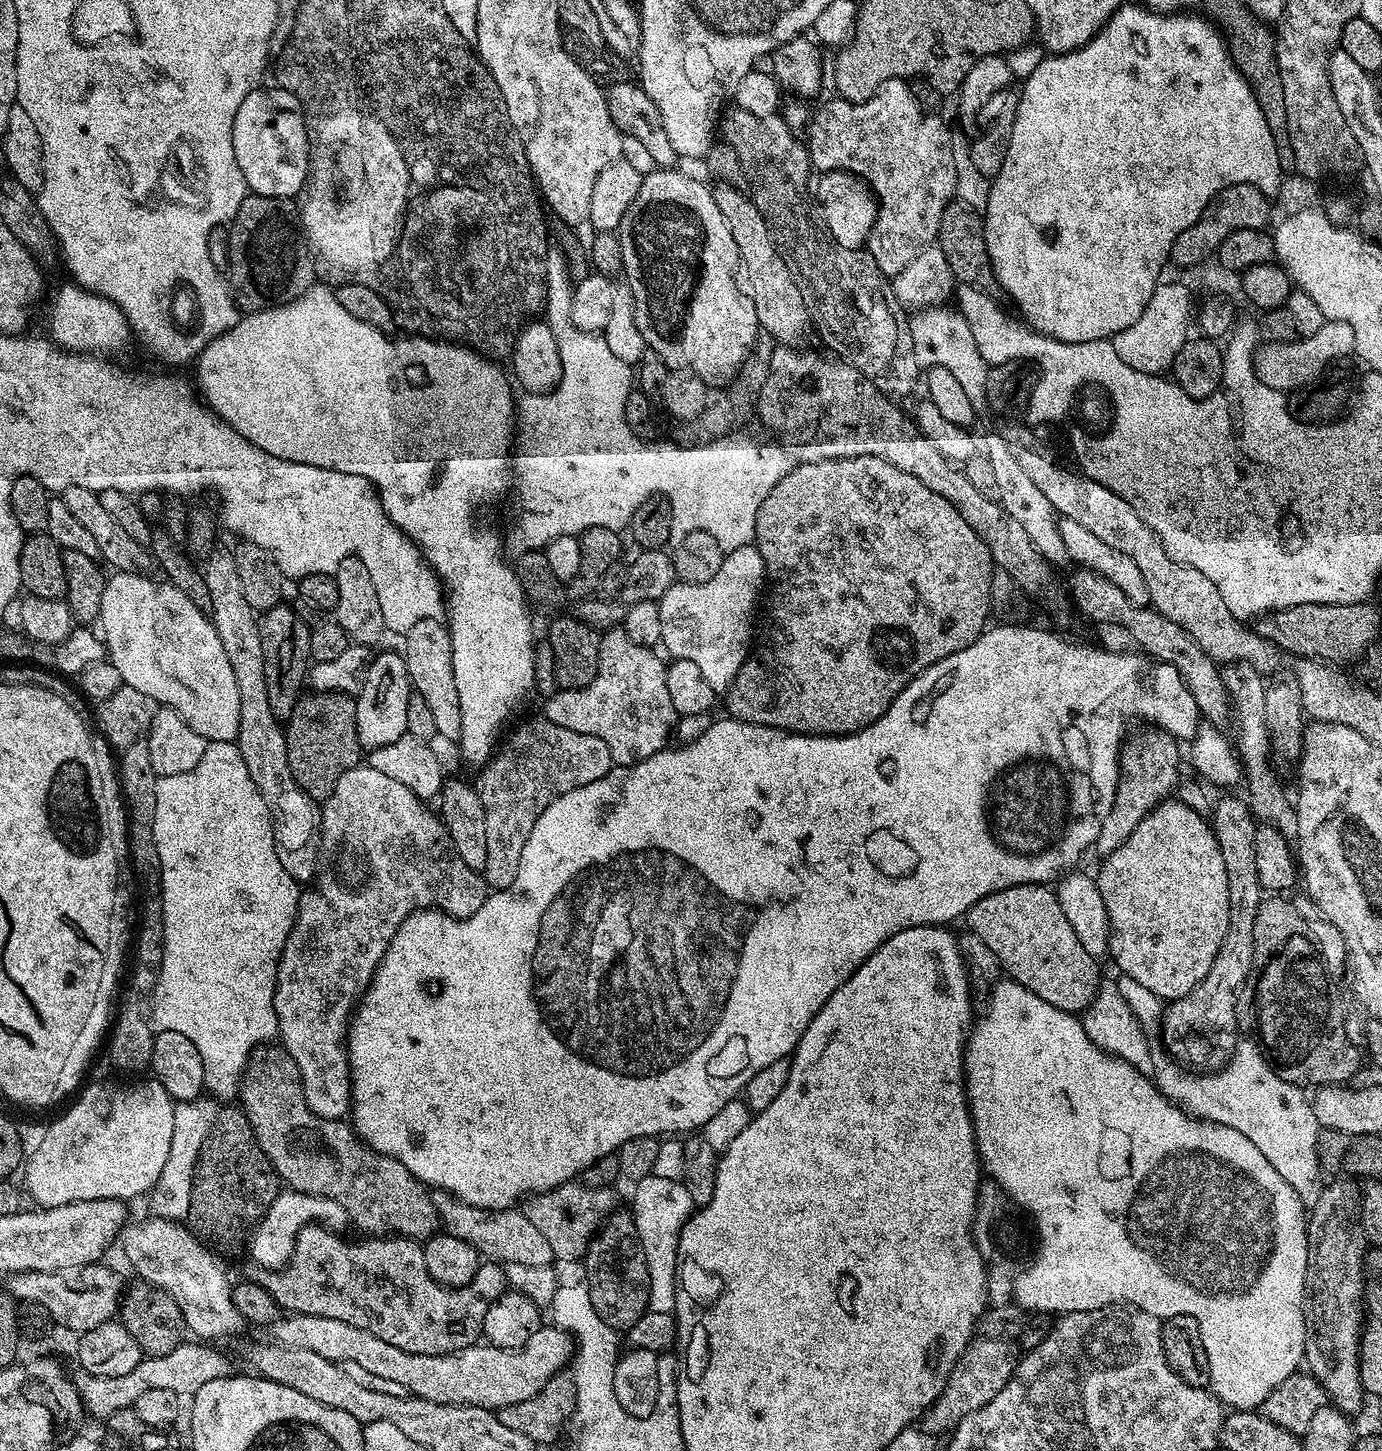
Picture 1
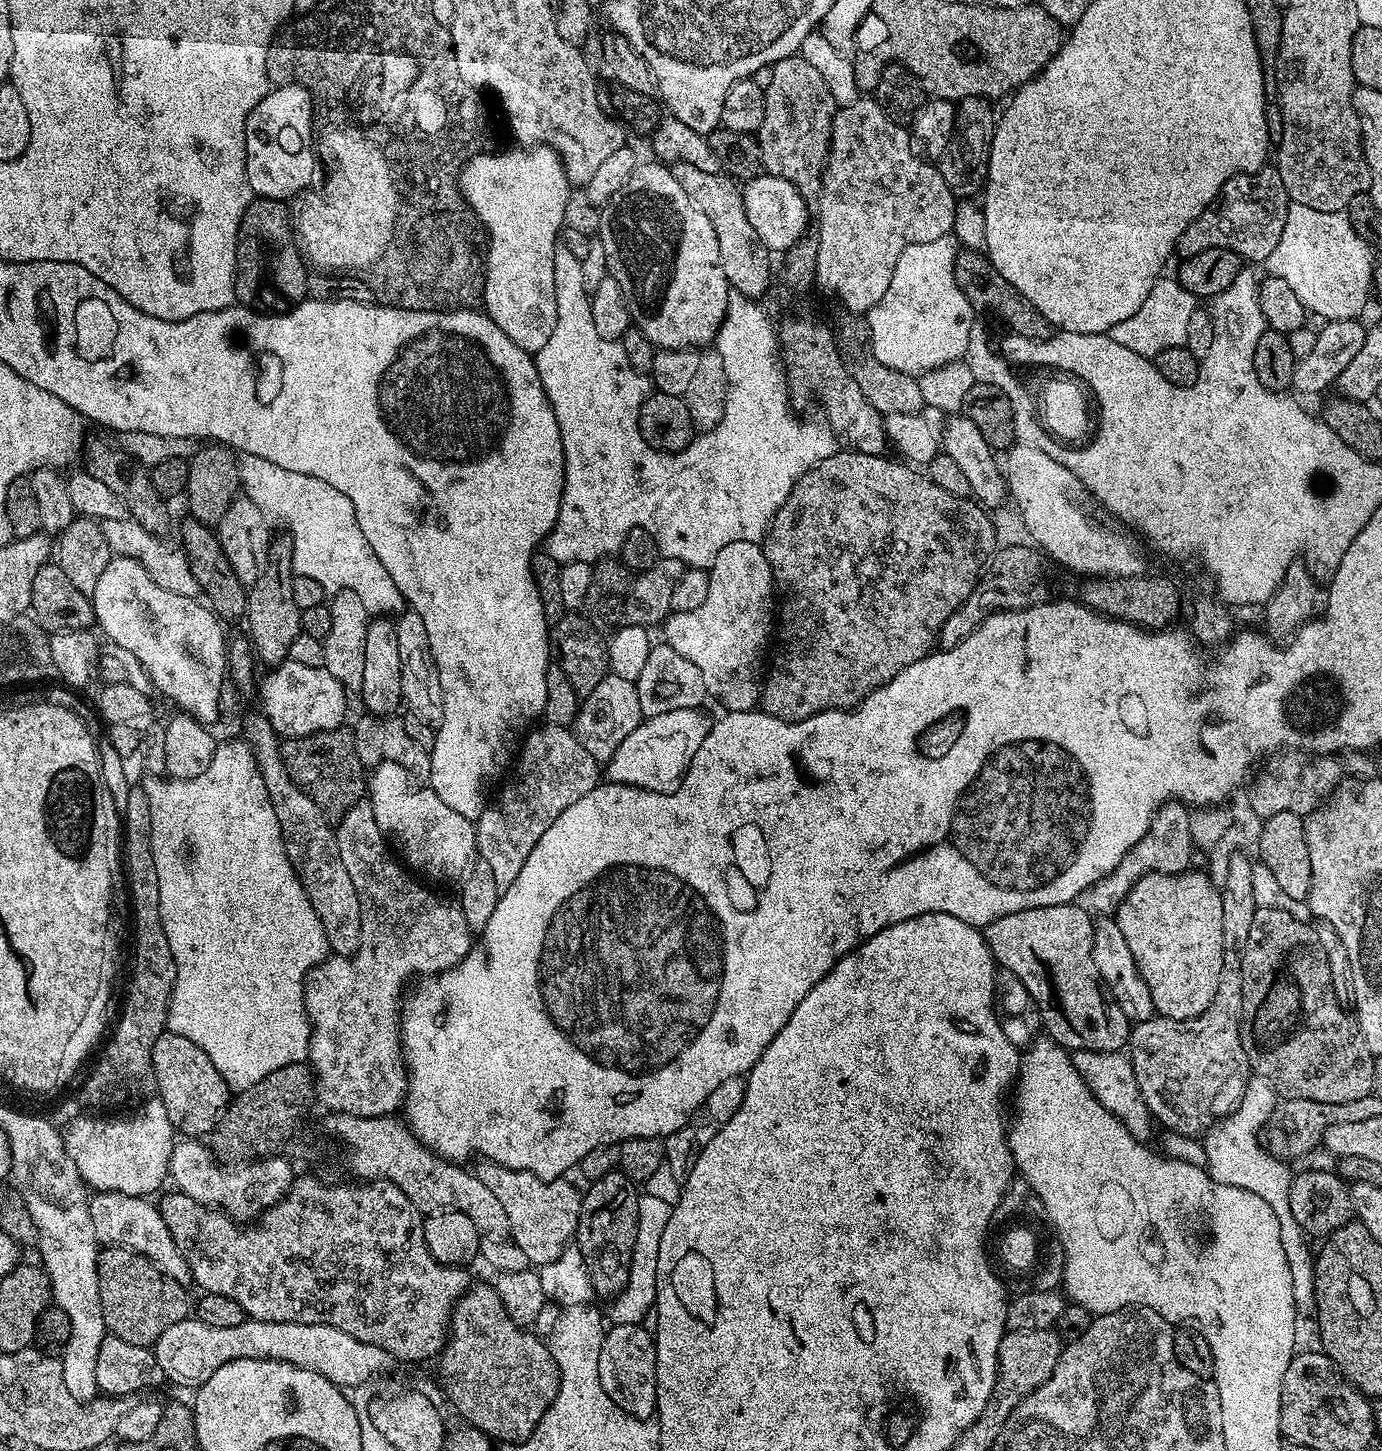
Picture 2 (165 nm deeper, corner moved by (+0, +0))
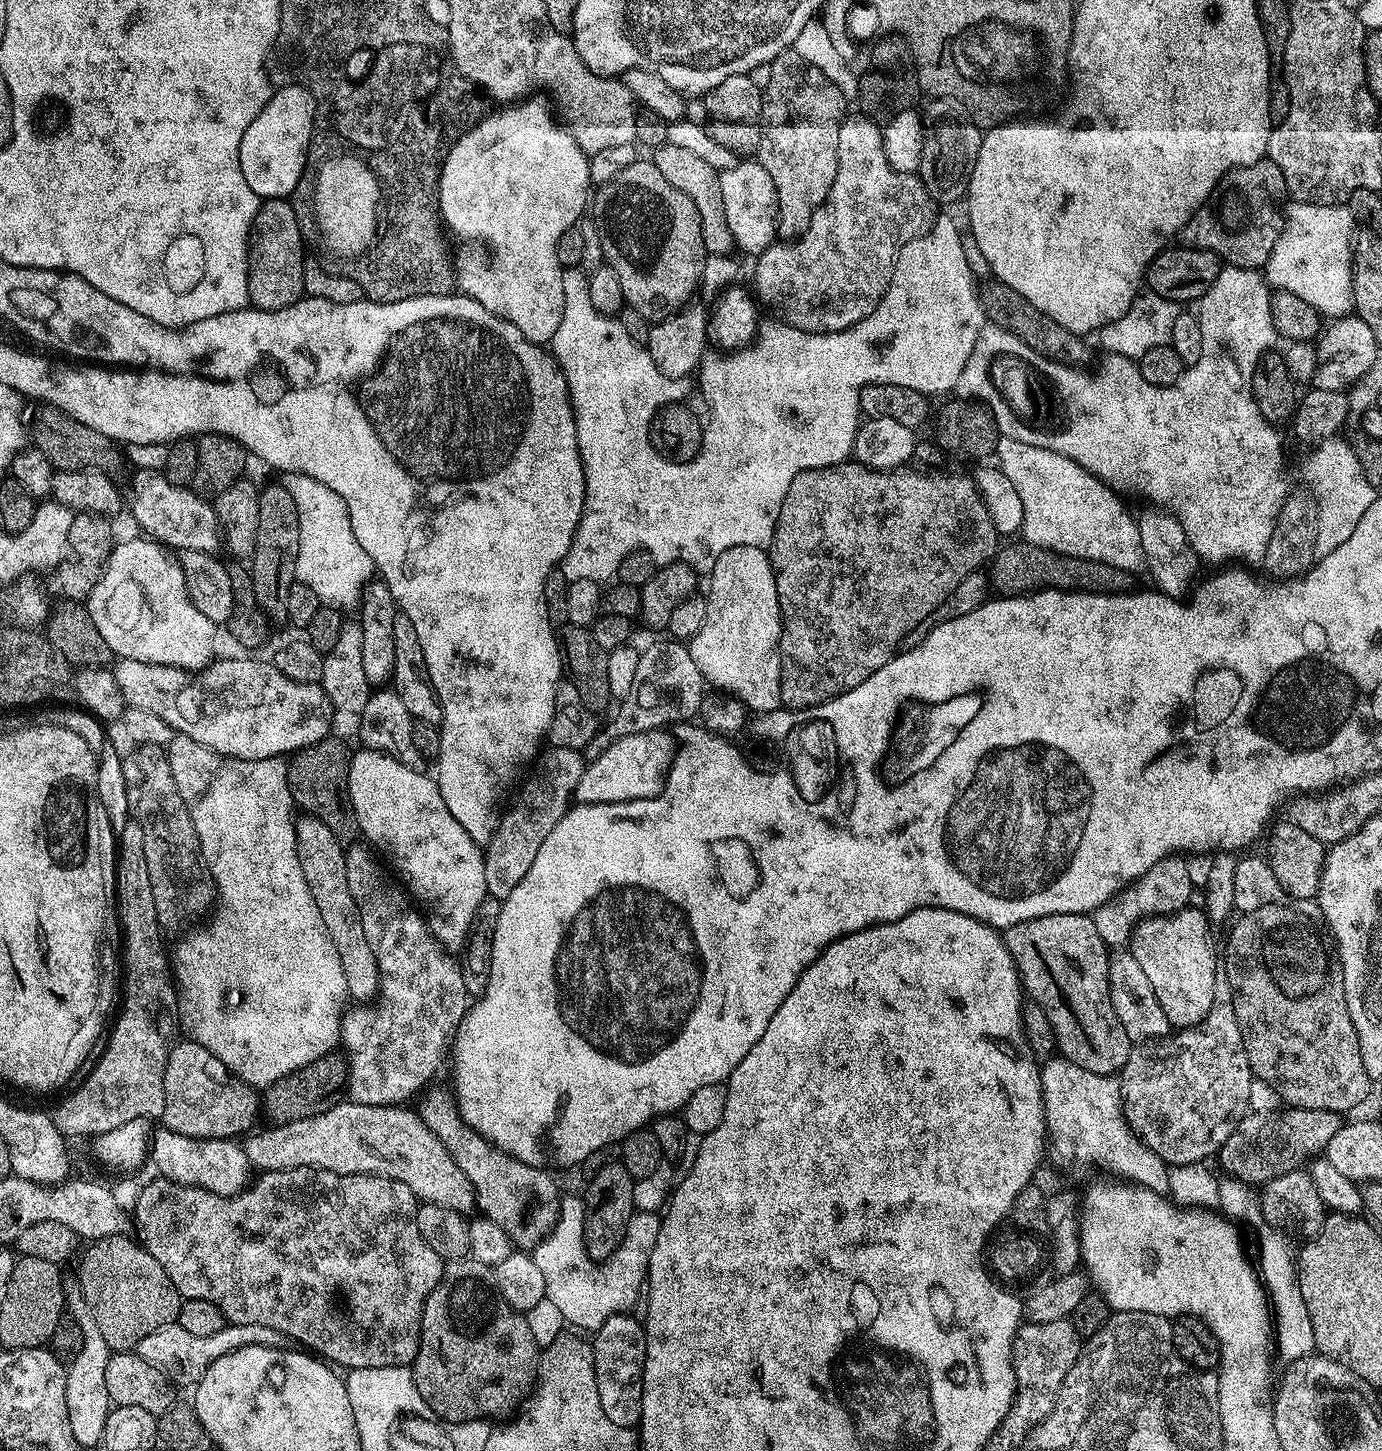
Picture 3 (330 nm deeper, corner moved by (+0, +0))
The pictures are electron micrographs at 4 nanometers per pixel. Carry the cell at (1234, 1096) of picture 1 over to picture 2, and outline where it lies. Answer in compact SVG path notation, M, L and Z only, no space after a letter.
M1253 1075L1248 1081L1244 1097L1240 1099L1240 1105L1229 1116L1217 1120L1207 1132L1203 1133L1202 1143L1208 1159L1206 1171L1213 1180L1220 1184L1259 1192L1260 1197L1276 1213L1284 1214L1288 1212L1288 1191L1292 1185L1293 1173L1288 1172L1287 1163L1281 1162L1262 1147L1261 1132L1262 1126L1267 1123L1277 1105L1278 1097L1270 1082Z

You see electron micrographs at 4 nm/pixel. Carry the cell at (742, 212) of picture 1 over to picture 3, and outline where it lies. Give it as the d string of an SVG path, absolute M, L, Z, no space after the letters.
M671 143L651 149L650 159L654 166L658 166L658 174L662 174L662 178L666 178L670 186L682 190L686 198L694 202L702 222L702 242L705 253L731 253L734 241L730 234L730 226L726 226L726 210L722 210L720 173L714 170L714 166L710 166L710 162L704 161L698 154Z

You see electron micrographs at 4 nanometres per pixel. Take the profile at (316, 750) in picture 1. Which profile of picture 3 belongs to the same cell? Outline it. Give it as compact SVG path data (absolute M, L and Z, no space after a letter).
M325 738L308 748L301 748L291 757L288 767L288 784L292 787L293 805L301 813L318 818L330 826L342 842L357 839L356 815L348 797L348 761L350 751L340 740Z

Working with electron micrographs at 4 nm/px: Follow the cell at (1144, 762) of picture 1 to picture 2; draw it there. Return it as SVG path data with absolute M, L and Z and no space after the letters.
M1170 800L1167 804L1157 808L1152 825L1148 832L1126 855L1106 874L1088 887L1082 897L1083 907L1100 918L1108 918L1119 908L1120 903L1130 894L1133 886L1140 879L1149 874L1175 874L1189 871L1194 854L1193 842L1190 834L1190 808L1179 800Z

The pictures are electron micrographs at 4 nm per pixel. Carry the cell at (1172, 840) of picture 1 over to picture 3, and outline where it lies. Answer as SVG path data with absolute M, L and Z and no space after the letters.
M1189 906L1169 918L1144 920L1136 927L1130 942L1131 954L1138 958L1138 966L1142 966L1146 978L1150 978L1158 1006L1162 1006L1173 1029L1192 1028L1210 1014L1218 987L1218 948L1212 945L1211 930L1207 913Z

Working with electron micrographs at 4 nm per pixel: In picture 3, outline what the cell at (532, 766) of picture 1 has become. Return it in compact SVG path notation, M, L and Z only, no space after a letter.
M549 747L547 751L539 757L540 769L529 778L528 785L521 790L520 797L516 800L516 805L501 815L496 837L484 852L486 890L491 899L502 902L510 898L514 886L518 886L518 882L526 878L530 866L534 866L534 858L542 847L542 842L546 842L546 834L550 834L550 830L558 826L558 822L568 813L573 803L575 787L582 778L586 760L574 748Z

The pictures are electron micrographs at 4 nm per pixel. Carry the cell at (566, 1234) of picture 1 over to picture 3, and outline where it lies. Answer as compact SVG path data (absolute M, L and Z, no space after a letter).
M432 1086L419 1097L419 1100L421 1099L420 1108L418 1107L420 1121L435 1134L438 1142L446 1148L450 1158L458 1166L458 1170L462 1170L462 1174L466 1174L466 1178L476 1195L475 1207L480 1208L479 1211L483 1215L489 1216L494 1222L498 1222L498 1226L502 1226L502 1230L506 1230L506 1234L517 1249L535 1249L536 1245L547 1235L549 1229L556 1224L556 1219L560 1215L562 1192L556 1189L555 1182L548 1177L551 1175L545 1169L535 1168L518 1158L514 1158L509 1152L504 1152L503 1149L492 1144L487 1137L480 1134L478 1130L472 1128L464 1120L457 1097L449 1089L448 1092L444 1088Z

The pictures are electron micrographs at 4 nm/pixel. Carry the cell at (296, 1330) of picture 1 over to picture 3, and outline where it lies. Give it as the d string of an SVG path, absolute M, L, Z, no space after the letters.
M173 1322L154 1330L154 1334L146 1334L146 1338L138 1342L134 1351L146 1362L150 1362L150 1366L161 1368L173 1381L181 1380L182 1383L192 1386L203 1378L211 1364L218 1362L218 1358L251 1344L265 1344L267 1348L275 1348L281 1340L280 1332L270 1330L270 1326L242 1326L225 1323L224 1328L218 1330L218 1334L210 1334L207 1338L202 1338L189 1334L186 1330L182 1330L180 1324Z

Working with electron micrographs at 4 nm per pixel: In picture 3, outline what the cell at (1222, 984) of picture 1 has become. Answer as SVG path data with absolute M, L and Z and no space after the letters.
M1226 982L1217 987L1210 1014L1201 1024L1175 1033L1176 1040L1148 1042L1133 1047L1126 1066L1120 1069L1120 1099L1124 1106L1124 1121L1132 1135L1153 1157L1169 1166L1199 1164L1215 1157L1219 1148L1234 1128L1250 1111L1254 1077L1252 1067L1246 1058L1242 1042L1242 1030L1238 1026L1236 1011L1232 1005L1232 987Z

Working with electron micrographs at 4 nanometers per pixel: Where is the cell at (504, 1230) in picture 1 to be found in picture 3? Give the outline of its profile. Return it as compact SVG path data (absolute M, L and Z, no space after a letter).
M341 1102L322 1114L303 1116L289 1124L268 1126L272 1128L261 1127L243 1137L242 1147L249 1165L260 1172L321 1168L343 1176L385 1176L410 1186L417 1201L446 1206L455 1212L471 1213L476 1195L466 1174L458 1170L446 1148L420 1121L419 1115L407 1108Z

